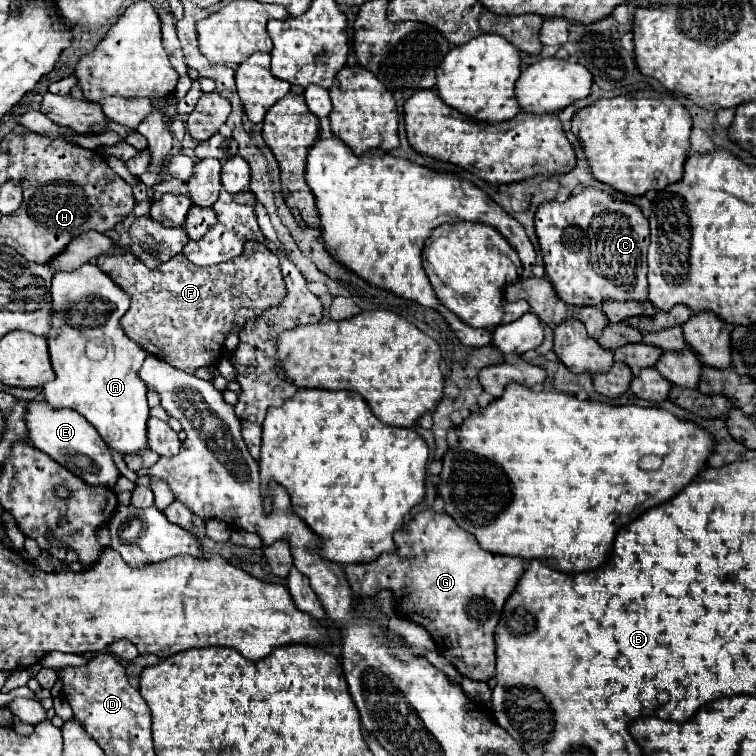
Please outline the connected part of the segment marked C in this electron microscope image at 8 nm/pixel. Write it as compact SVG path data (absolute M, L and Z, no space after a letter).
M583 188L579 194L569 196L569 200L563 202L563 204L559 204L559 202L555 202L555 200L541 204L539 210L537 210L537 214L535 214L535 234L537 234L537 238L539 238L539 248L541 248L541 254L543 254L547 278L551 280L551 284L553 284L553 288L555 288L555 294L557 294L565 304L571 304L571 306L599 306L599 304L605 302L605 300L617 300L617 302L627 302L627 300L643 302L643 300L647 300L649 222L647 222L647 218L643 216L643 212L641 212L635 204L631 204L631 202L621 202L621 200L613 198L611 194L607 194L607 192L603 192L603 190L597 190L597 188Z

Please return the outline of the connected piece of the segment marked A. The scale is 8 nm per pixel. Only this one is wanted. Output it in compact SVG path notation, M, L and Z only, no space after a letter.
M83 264L75 272L57 272L53 274L51 284L51 330L47 334L51 364L55 370L55 380L47 382L43 392L45 400L55 408L71 408L85 416L107 442L109 448L121 454L133 454L147 448L147 386L139 378L139 368L147 352L121 328L121 316L129 310L131 296L121 290L99 266Z

